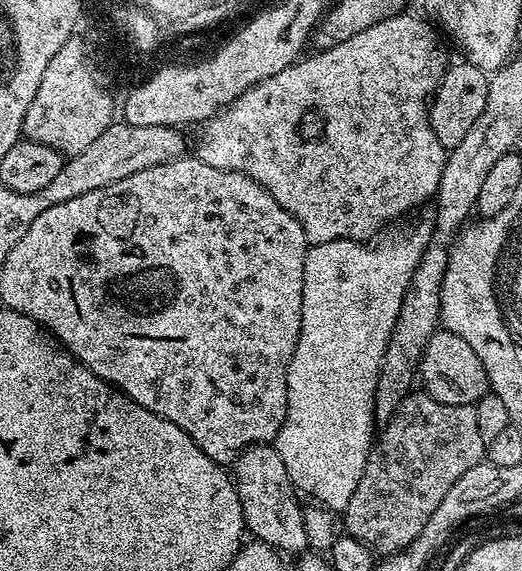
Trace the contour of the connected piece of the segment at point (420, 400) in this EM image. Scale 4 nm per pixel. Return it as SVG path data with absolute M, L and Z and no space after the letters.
M427 393L419 394L405 395L396 412L381 426L384 428L371 444L361 480L350 497L352 507L346 505L342 512L343 530L352 527L352 531L356 531L353 538L364 535L364 541L372 539L371 550L376 553L382 547L394 547L401 551L403 547L400 543L410 545L410 541L414 541L412 535L418 537L418 533L422 533L420 523L426 525L426 521L430 521L428 511L434 513L442 497L450 493L450 485L454 485L466 469L474 469L474 465L481 463L486 455L486 440L478 433L475 406L446 405L442 401L434 401Z

